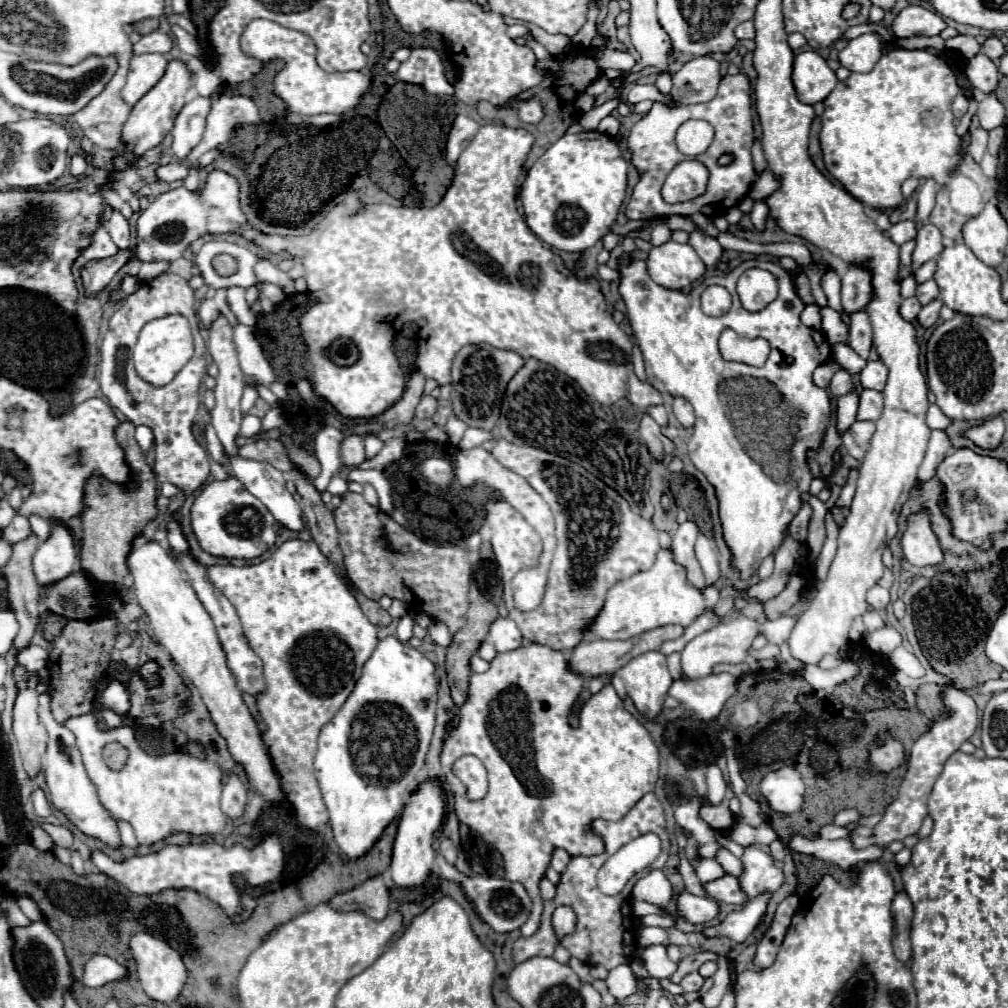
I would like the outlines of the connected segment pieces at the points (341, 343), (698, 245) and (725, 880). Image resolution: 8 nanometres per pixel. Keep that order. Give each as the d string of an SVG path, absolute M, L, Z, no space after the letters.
M340 337L334 343L330 343L330 347L326 349L326 355L330 357L330 361L340 361L340 365L352 365L358 361L360 351L352 339Z
M700 231L690 233L688 245L694 247L694 251L700 255L700 259L704 261L706 267L716 265L718 259L722 257L722 251L724 251L722 245L720 245L714 237L710 237L710 235L706 235L706 233L700 233Z
M724 875L722 879L704 883L704 889L716 901L724 901L724 903L732 903L732 905L744 905L748 901L748 895L742 891L738 879L732 875Z

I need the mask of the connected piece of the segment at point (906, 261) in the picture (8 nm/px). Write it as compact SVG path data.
M914 239L906 241L902 247L900 247L900 261L902 261L902 271L900 271L900 277L906 277L910 273L910 255L914 251Z

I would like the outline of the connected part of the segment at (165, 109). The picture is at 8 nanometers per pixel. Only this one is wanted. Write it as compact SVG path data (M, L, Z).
M172 59L166 67L164 77L132 107L132 113L124 125L122 137L126 143L124 153L116 159L118 167L126 167L128 161L138 159L140 155L144 155L148 149L156 147L170 131L174 125L174 119L178 115L178 111L184 107L184 99L186 99L186 91L190 89L192 83L192 71L186 67L184 61L180 59Z

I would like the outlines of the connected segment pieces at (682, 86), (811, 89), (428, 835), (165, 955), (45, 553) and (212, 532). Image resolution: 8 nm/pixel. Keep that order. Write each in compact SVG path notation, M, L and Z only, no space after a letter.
M710 55L696 57L672 75L672 99L676 103L706 103L716 97L720 63Z
M802 51L794 57L792 81L800 101L810 105L824 101L838 83L834 71L816 51Z
M420 781L418 791L414 791L408 797L398 823L398 833L390 863L390 875L396 887L416 887L428 879L434 863L434 847L432 847L434 833L438 831L442 821L444 821L444 801L440 785L436 781Z
M136 933L130 943L130 953L136 961L136 967L138 967L138 977L140 977L140 983L146 991L148 997L152 997L153 1000L169 1003L174 1001L182 991L184 983L186 983L186 967L180 959L180 953L176 953L168 943L164 943L162 939L158 937L152 937L148 933Z
M54 525L48 541L38 547L32 565L40 587L58 583L58 579L66 579L66 575L72 575L78 569L74 539L66 525Z
M234 477L206 483L200 495L194 499L190 519L192 519L192 531L200 547L214 557L226 557L226 559L260 557L270 547L274 547L280 529L278 521L270 515L264 503L258 497L250 495L246 487L242 487L242 483Z

